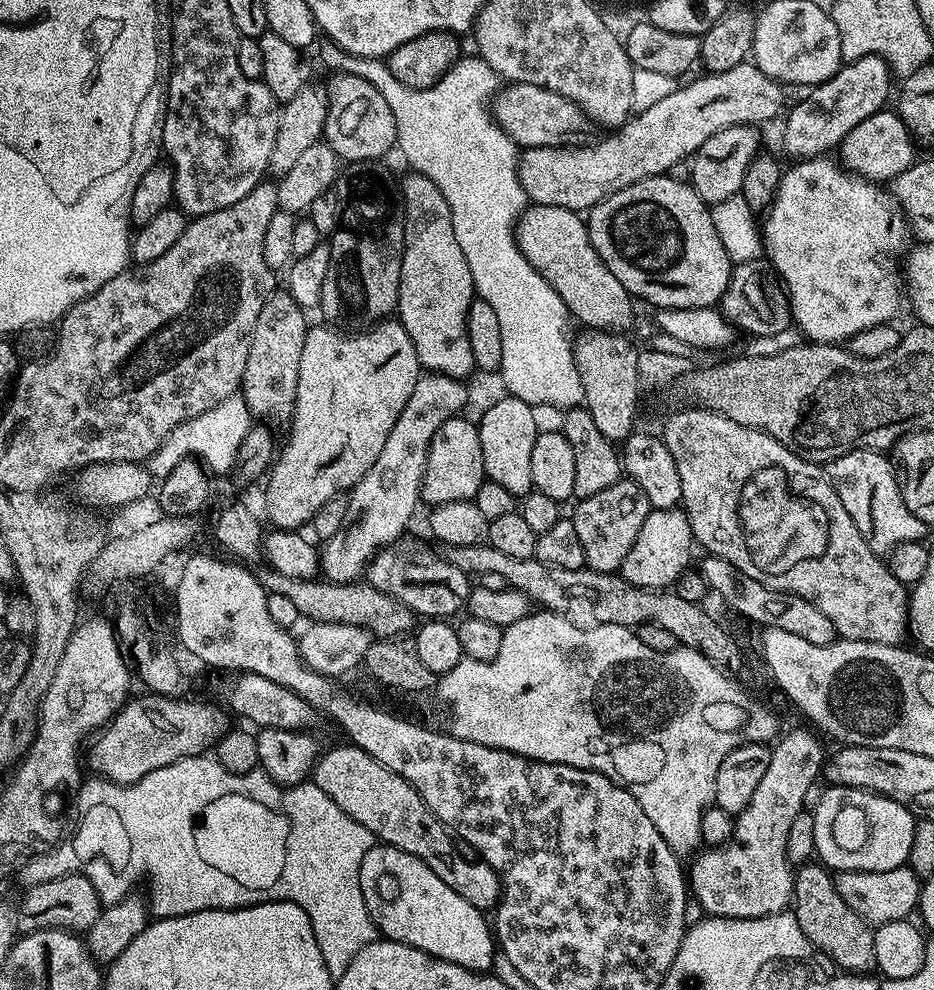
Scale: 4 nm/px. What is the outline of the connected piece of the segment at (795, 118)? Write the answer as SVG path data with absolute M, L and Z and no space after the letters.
M864 56L857 60L847 61L826 82L815 85L812 92L805 100L800 100L796 105L789 107L786 112L788 121L784 124L784 148L792 158L813 160L816 156L827 156L833 150L839 149L840 143L858 126L858 122L866 122L874 113L881 111L888 100L888 91L894 88L894 76L887 62L880 56Z

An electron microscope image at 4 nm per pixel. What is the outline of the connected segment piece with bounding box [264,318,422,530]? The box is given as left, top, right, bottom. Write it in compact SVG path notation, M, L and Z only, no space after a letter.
M389 318L367 330L353 332L336 326L324 327L328 328L309 327L306 342L302 342L296 409L287 429L288 442L281 452L279 449L266 476L264 508L273 529L300 530L303 524L311 525L314 514L324 503L358 483L362 474L374 466L382 445L390 438L390 430L394 430L394 422L398 422L398 414L410 402L410 394L414 394L414 386L422 375L418 350L414 350L414 342L410 342L410 334L406 334L399 319Z

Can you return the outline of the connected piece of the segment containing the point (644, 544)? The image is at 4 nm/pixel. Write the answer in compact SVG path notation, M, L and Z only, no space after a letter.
M683 507L654 508L649 512L646 522L642 522L642 530L638 530L638 538L634 538L630 554L626 554L620 563L619 575L639 588L671 589L689 571L692 548L694 549L692 527Z

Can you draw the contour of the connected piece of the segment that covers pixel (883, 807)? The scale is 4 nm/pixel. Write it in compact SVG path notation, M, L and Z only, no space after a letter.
M839 786L825 789L812 812L819 863L836 872L881 872L907 865L917 821L912 811L877 792Z

